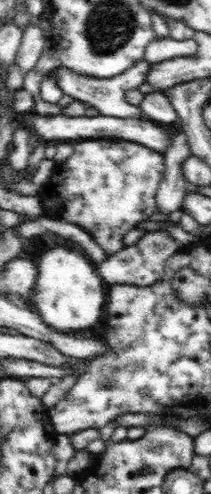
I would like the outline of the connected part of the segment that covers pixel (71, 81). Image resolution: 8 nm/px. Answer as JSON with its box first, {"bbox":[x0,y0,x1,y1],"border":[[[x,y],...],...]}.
{"bbox":[48,59,152,120],"border":[[[143,59],[142,61],[136,62],[130,69],[124,71],[124,73],[110,79],[98,79],[96,77],[88,77],[87,75],[78,75],[75,71],[66,69],[65,67],[52,69],[48,74],[56,78],[58,86],[62,88],[64,93],[70,95],[70,97],[73,97],[75,100],[83,102],[85,105],[95,107],[99,111],[99,115],[119,119],[143,120],[143,111],[139,106],[132,105],[128,102],[125,98],[125,93],[129,89],[138,88],[143,83],[146,83],[146,78],[144,77],[148,75],[150,67],[152,67],[152,64]]]}

